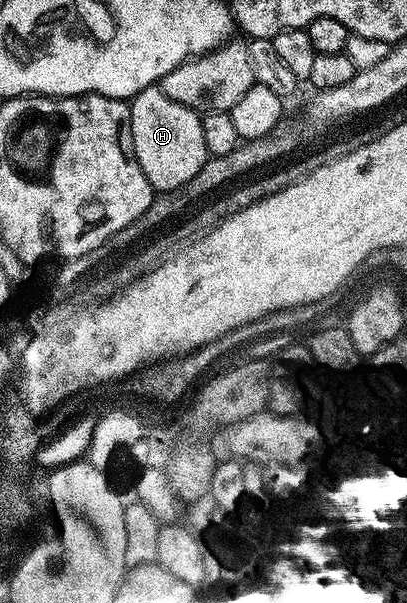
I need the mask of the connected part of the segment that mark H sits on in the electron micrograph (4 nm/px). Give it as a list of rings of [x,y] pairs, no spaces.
[[[159,85],[146,87],[138,91],[130,100],[129,106],[131,109],[131,136],[133,137],[135,160],[141,165],[141,173],[145,173],[151,188],[156,192],[173,190],[192,181],[193,177],[201,172],[202,166],[209,158],[205,149],[205,133],[201,133],[203,121],[200,112],[173,101]]]

